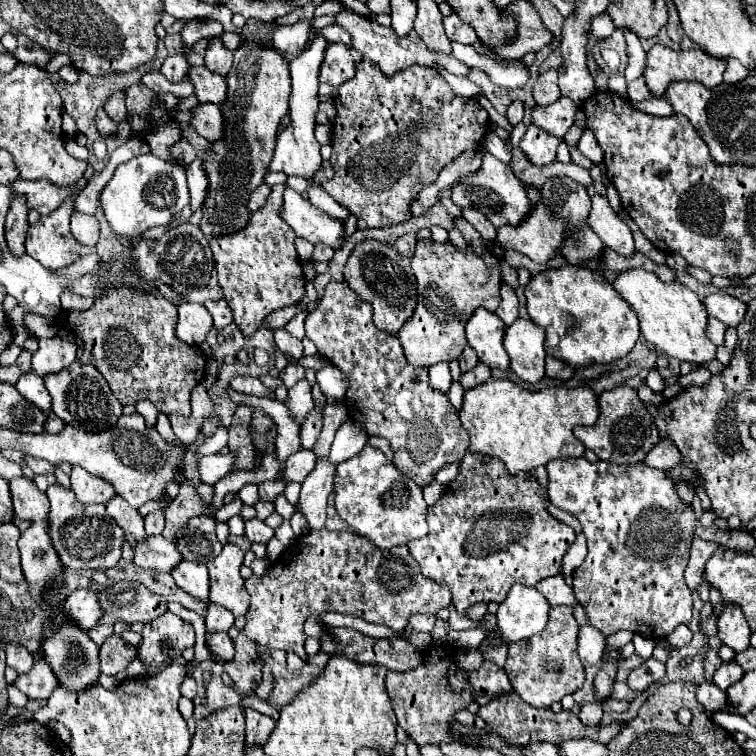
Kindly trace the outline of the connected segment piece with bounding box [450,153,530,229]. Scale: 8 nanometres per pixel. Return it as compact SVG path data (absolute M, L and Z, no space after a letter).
M484 153L480 169L460 177L458 183L454 183L450 187L452 195L452 203L458 205L460 209L466 207L476 207L480 211L484 211L484 215L490 219L490 223L500 229L502 225L516 225L520 223L520 219L524 219L524 215L528 215L528 207L530 207L530 199L526 197L524 187L520 187L520 181L512 175L512 171L508 171L508 165L498 161L496 157L492 157L490 153Z

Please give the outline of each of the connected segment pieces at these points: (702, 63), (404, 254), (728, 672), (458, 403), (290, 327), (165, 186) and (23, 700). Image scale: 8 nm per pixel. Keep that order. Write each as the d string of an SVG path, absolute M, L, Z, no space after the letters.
M654 45L648 53L646 53L646 65L644 65L644 79L646 85L650 89L652 95L662 97L668 89L670 83L674 81L686 81L686 79L694 79L704 83L706 87L716 87L718 83L722 83L722 73L726 69L726 63L722 59L712 59L710 55L704 55L704 51L700 49L690 49L690 51L672 51L670 47L664 45Z
M406 233L398 237L392 245L380 241L362 241L354 247L352 255L344 267L344 279L348 287L360 295L362 301L372 305L372 319L380 331L396 335L402 325L412 317L418 301L416 277L410 269L410 259L414 255L416 235Z
M734 661L722 663L722 665L718 667L718 671L714 673L712 683L714 683L716 687L720 687L722 691L726 691L726 689L728 689L730 685L734 685L742 675L744 675L744 671L742 671L742 667L740 667L738 663L734 663Z
M454 381L452 387L450 387L450 393L448 393L448 399L450 399L450 403L452 403L452 407L454 407L456 411L462 407L462 395L464 395L462 385L460 385L458 381Z
M302 311L302 313L298 313L296 317L292 317L292 321L284 327L292 337L296 337L296 339L304 339L304 319L306 319L306 311Z
M152 153L138 155L116 169L114 177L102 191L100 201L104 215L116 235L140 237L154 225L168 225L172 221L172 215L190 203L186 169L176 161L166 161Z
M10 685L8 687L8 699L10 699L10 703L14 705L14 707L26 707L26 703L28 703L28 697L22 693L22 691L18 691L14 685Z

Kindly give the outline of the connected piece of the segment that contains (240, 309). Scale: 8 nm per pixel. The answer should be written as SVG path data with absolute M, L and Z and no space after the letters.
M274 185L266 205L252 213L248 227L244 227L242 231L210 239L210 249L216 257L218 283L224 293L224 301L234 313L234 323L246 337L254 335L272 311L300 303L306 293L306 277L294 247L296 233L280 217L282 191L284 185Z

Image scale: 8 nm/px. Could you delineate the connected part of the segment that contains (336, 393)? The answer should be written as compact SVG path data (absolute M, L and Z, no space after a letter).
M328 363L326 367L322 367L316 373L316 379L318 379L318 385L328 401L342 401L344 399L344 393L348 389L348 377L336 365Z

